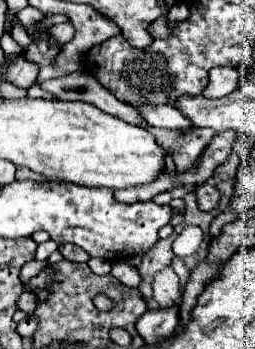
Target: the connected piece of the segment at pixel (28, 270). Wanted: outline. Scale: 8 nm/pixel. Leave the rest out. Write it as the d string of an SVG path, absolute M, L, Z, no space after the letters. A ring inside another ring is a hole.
M33 259L32 261L26 263L20 271L20 276L23 276L23 284L25 287L28 284L29 279L37 276L47 265L47 260L37 261L36 259Z

